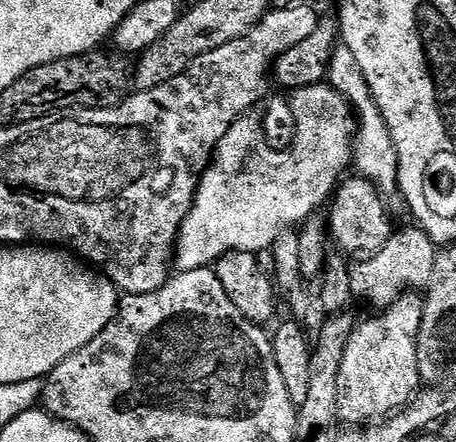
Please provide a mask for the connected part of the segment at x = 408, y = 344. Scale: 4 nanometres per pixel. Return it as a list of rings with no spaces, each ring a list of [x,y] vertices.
[[[401,293],[373,319],[357,322],[338,369],[339,422],[372,425],[408,406],[421,390],[418,373],[418,333],[424,301],[419,294]]]

